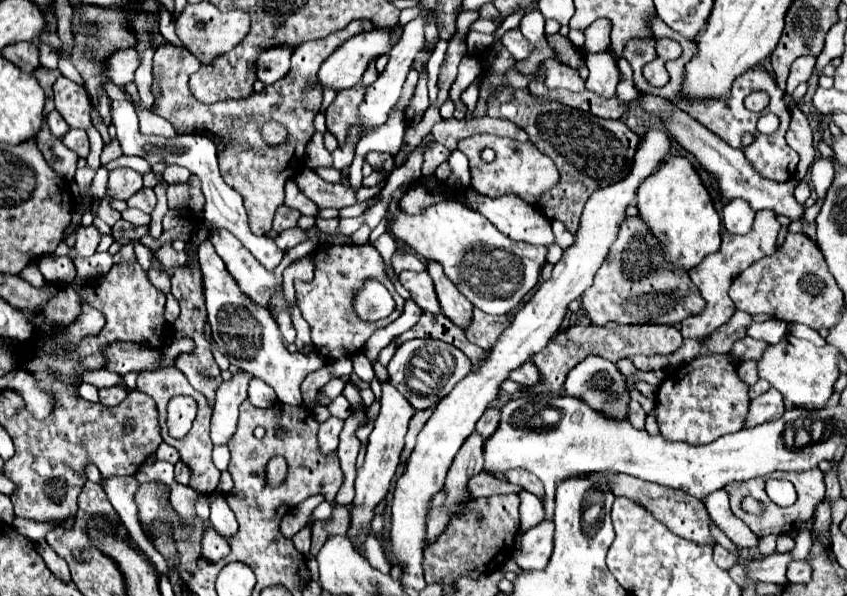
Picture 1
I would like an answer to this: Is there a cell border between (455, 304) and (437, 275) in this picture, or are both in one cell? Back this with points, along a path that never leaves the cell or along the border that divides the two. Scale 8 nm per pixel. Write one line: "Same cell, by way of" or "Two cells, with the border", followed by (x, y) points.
Same cell, by way of (448, 291)

